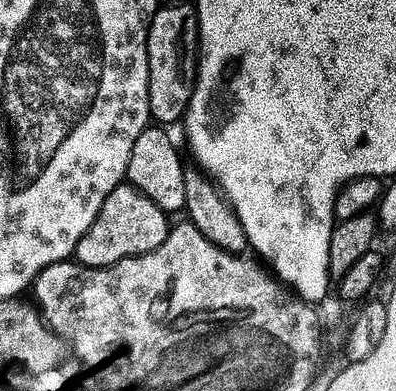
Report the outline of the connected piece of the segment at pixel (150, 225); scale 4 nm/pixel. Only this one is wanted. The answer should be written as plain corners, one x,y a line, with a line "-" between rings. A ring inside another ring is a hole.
129,185
117,187
104,201
104,209
100,209
100,217
96,217
92,229
78,242
77,262
84,267
111,267
125,259
147,255
164,245
171,226
166,212
152,205
144,193

